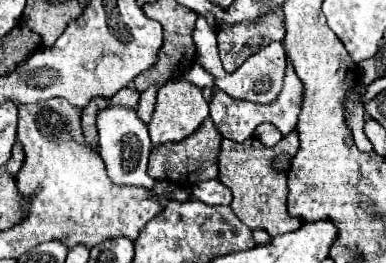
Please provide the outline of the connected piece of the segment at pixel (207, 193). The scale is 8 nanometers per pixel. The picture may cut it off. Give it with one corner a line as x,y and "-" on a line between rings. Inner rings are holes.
202,181
192,187
192,195
206,205
230,205
232,203
232,191
228,191
228,187
222,185
220,181

